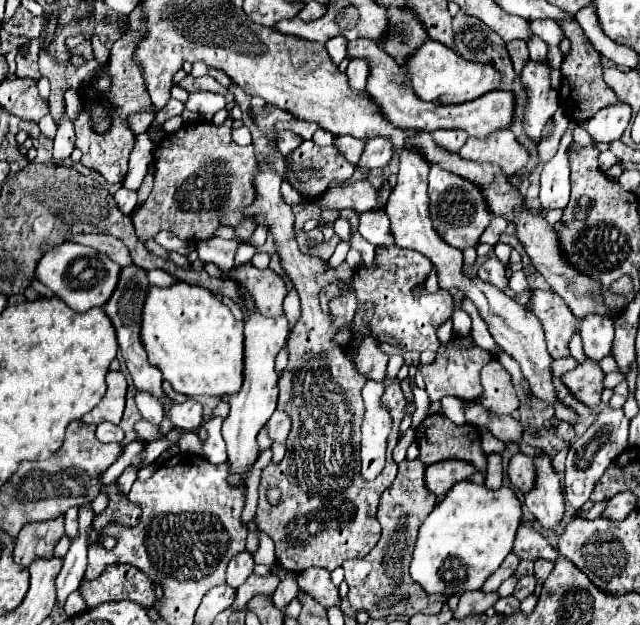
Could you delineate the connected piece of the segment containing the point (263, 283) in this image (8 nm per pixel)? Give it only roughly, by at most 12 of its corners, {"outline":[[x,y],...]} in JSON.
{"outline":[[251,263],[229,277],[251,291],[261,315],[283,315],[285,281]]}

